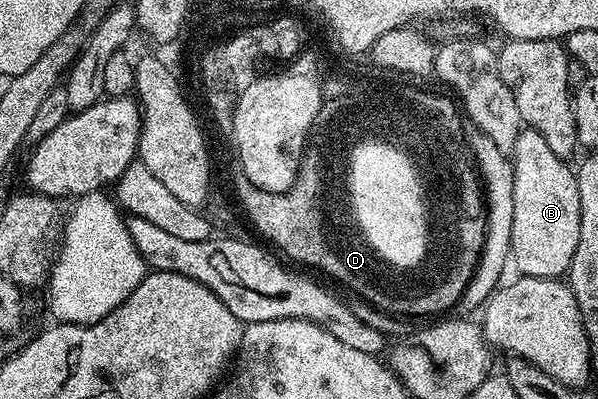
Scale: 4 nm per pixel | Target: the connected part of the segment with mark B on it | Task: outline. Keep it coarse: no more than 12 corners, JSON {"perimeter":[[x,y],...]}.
{"perimeter":[[539,132],[511,152],[511,262],[568,275],[579,244],[574,167]]}

